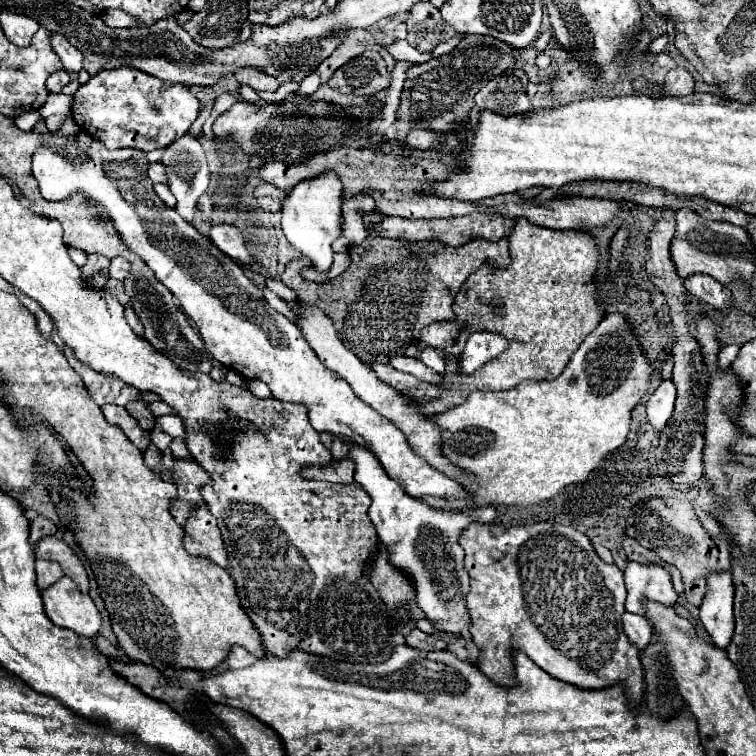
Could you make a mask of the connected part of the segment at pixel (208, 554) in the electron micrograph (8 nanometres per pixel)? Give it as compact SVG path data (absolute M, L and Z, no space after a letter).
M200 506L190 514L184 532L184 548L188 554L208 558L210 562L228 570L228 550L222 544L216 518L210 514L208 506Z

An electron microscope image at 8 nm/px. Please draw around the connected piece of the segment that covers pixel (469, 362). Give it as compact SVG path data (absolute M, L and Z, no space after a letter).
M492 332L472 334L466 342L464 352L460 354L460 372L464 376L470 376L478 368L482 368L486 362L506 352L506 348L508 348L508 340L500 334L492 334Z

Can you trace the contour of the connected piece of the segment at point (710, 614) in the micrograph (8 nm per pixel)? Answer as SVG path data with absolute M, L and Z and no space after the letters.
M730 570L710 574L706 596L700 606L700 620L718 648L726 648L732 640L734 632L732 600L734 600L734 584Z

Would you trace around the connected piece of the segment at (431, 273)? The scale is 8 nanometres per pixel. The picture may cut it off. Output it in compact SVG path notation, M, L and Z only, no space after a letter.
M368 236L360 246L350 246L350 266L344 274L340 274L338 278L334 278L330 284L316 284L316 282L308 282L300 276L300 268L308 266L306 258L296 258L292 262L288 262L286 270L282 272L280 280L298 292L300 300L304 306L316 306L322 312L326 312L330 316L330 320L334 322L340 340L356 352L356 356L360 360L390 360L392 356L402 354L402 350L414 342L418 342L420 332L434 324L434 322L448 322L448 320L456 320L452 304L456 294L460 292L462 284L466 282L466 278L476 272L482 262L492 262L496 268L506 268L510 264L508 258L508 240L502 238L500 242L488 242L488 240L472 240L460 248L452 248L448 244L442 244L438 240L430 240L430 242L416 242L410 244L408 248L402 246L398 240L384 240L384 238L376 238L376 236Z

